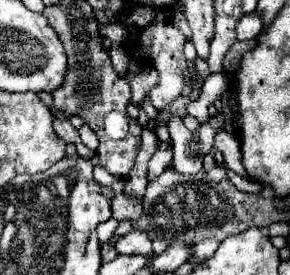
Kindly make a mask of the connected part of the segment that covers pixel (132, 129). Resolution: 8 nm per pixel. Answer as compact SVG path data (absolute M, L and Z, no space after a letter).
M129 118L129 132L125 138L111 140L101 134L101 144L97 148L99 164L107 172L125 178L133 168L135 156L139 152L139 142L141 142L141 126L137 124L137 120Z

